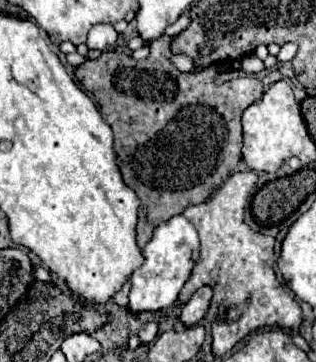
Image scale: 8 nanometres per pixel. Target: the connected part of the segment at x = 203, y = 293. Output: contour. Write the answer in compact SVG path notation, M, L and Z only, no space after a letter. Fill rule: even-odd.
M201 286L189 300L187 304L181 308L181 320L185 326L193 326L199 324L205 318L205 312L209 308L209 302L213 298L213 290L211 286Z

